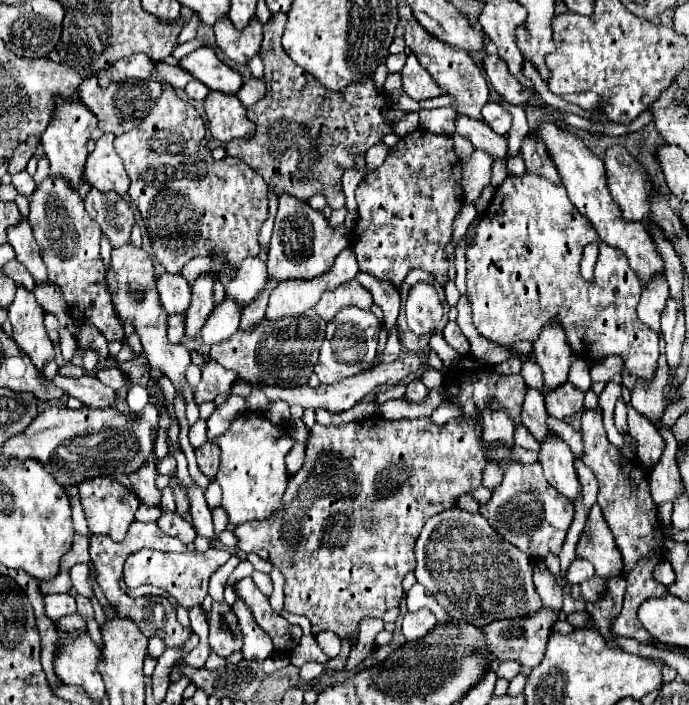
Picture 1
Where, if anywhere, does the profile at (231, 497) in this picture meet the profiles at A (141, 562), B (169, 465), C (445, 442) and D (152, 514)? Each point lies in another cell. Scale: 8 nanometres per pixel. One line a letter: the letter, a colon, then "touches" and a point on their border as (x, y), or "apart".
A: apart
B: apart
C: touches (274, 511)
D: apart

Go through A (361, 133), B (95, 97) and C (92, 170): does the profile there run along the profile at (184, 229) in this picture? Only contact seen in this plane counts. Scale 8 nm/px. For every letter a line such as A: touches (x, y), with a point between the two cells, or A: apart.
A: touches (251, 167)
B: touches (145, 116)
C: touches (123, 165)

